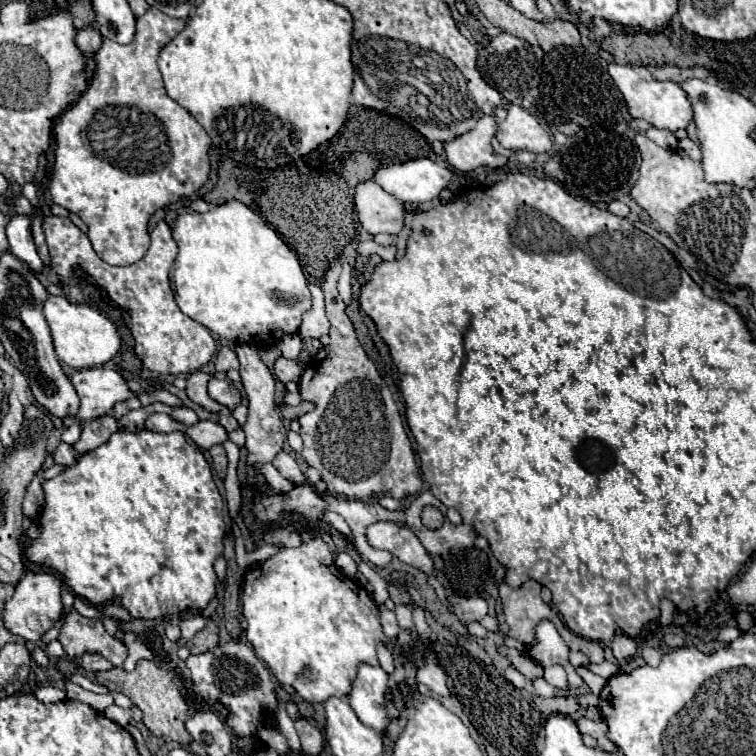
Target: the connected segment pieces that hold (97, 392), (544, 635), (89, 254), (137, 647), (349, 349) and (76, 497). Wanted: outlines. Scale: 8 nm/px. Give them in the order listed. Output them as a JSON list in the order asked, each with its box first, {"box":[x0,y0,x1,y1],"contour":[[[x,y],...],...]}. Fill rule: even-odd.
[{"box":[61,367,134,445],"contour":[[[104,367],[82,369],[72,373],[70,381],[82,403],[76,421],[61,435],[61,440],[69,445],[74,445],[78,441],[81,433],[80,425],[83,421],[104,417],[118,401],[126,401],[134,397],[124,377],[112,369],[104,369]]]},{"box":[530,621,568,667],"contour":[[[542,621],[536,629],[536,643],[530,647],[532,659],[536,659],[542,667],[550,665],[566,665],[568,663],[568,647],[554,629],[550,621]]]},{"box":[42,215,216,375],"contour":[[[46,215],[42,221],[42,229],[46,233],[48,251],[52,255],[50,267],[62,279],[74,277],[74,267],[80,267],[86,275],[90,275],[96,281],[96,285],[106,289],[112,303],[116,303],[118,307],[130,313],[130,321],[132,321],[130,331],[136,341],[134,351],[142,359],[144,367],[148,367],[154,373],[190,375],[212,359],[216,351],[216,343],[210,331],[202,323],[184,315],[174,301],[168,273],[176,259],[178,249],[174,245],[172,231],[166,225],[166,221],[160,221],[152,229],[150,233],[152,241],[150,241],[146,255],[138,263],[128,265],[128,267],[112,267],[104,263],[102,259],[98,259],[86,233],[82,233],[68,217]]]},{"box":[124,633,152,671],"contour":[[[126,633],[124,643],[126,643],[128,651],[130,651],[130,653],[128,653],[128,659],[126,659],[126,663],[124,663],[124,669],[126,669],[126,671],[134,671],[136,661],[140,661],[142,657],[144,657],[144,659],[150,659],[150,657],[152,657],[150,649],[148,649],[146,645],[142,645],[140,641],[136,641],[136,637],[134,637],[132,633]]]},{"box":[300,261,422,499],"contour":[[[336,261],[322,283],[326,297],[326,315],[330,319],[330,343],[322,347],[300,377],[300,395],[314,403],[314,411],[302,415],[300,437],[304,441],[304,461],[318,469],[322,481],[348,499],[372,499],[390,495],[404,499],[416,495],[422,487],[410,439],[404,431],[398,407],[378,375],[376,365],[368,359],[356,339],[356,331],[344,313],[346,305],[336,291],[342,265]],[[354,475],[364,475],[354,479]]]},{"box":[24,431,224,619],"contour":[[[116,431],[110,441],[106,441],[104,445],[100,445],[98,449],[80,455],[76,465],[66,467],[60,475],[56,475],[54,479],[42,481],[42,489],[44,489],[44,509],[42,515],[38,519],[40,523],[40,535],[36,539],[28,539],[26,541],[26,549],[24,549],[24,557],[40,567],[52,569],[58,575],[62,575],[64,583],[82,599],[86,599],[92,605],[102,605],[106,601],[118,599],[120,605],[132,615],[132,617],[142,617],[142,619],[158,619],[158,617],[166,617],[172,613],[180,613],[186,609],[204,609],[212,597],[216,595],[216,573],[214,573],[214,559],[218,559],[222,555],[224,549],[224,503],[222,497],[216,489],[214,477],[212,477],[212,469],[206,461],[206,457],[202,455],[202,451],[198,451],[196,447],[192,447],[190,439],[180,433],[180,431],[172,431],[172,433],[152,433],[152,431],[138,431],[138,433],[126,433],[126,431]]]}]

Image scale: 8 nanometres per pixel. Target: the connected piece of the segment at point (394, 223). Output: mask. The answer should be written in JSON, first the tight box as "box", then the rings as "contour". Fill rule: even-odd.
{"box":[354,181,404,235],"contour":[[[362,181],[356,185],[354,211],[358,215],[358,227],[366,233],[398,235],[402,225],[404,207],[398,199],[390,197],[374,181]]]}

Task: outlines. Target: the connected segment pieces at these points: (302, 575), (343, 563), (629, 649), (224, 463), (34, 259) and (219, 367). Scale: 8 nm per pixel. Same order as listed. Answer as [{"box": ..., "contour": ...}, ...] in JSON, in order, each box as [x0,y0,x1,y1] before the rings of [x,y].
[{"box":[242,537,384,703],"contour":[[[320,537],[296,549],[282,549],[264,561],[262,567],[252,569],[242,587],[242,615],[248,621],[246,639],[252,643],[256,655],[282,685],[292,685],[310,703],[324,703],[332,695],[346,697],[358,663],[378,665],[376,643],[384,639],[378,607],[364,587],[332,573],[332,555]]]},{"box":[336,553,358,577],"contour":[[[338,553],[338,555],[336,555],[336,567],[338,567],[346,577],[354,577],[356,571],[358,571],[356,561],[354,561],[348,553]]]},{"box":[610,633,638,663],"contour":[[[618,633],[618,635],[614,637],[614,641],[610,643],[610,649],[612,649],[614,657],[616,657],[620,663],[622,663],[622,661],[628,661],[628,659],[632,659],[632,657],[636,655],[636,651],[638,651],[638,639]]]},{"box":[208,447,228,481],"contour":[[[214,447],[218,451],[208,451],[210,455],[210,461],[212,461],[212,467],[216,471],[216,477],[220,477],[222,481],[226,479],[226,467],[228,467],[228,457],[226,457],[226,451],[222,447]]]},{"box":[6,215,44,271],"contour":[[[12,215],[8,225],[6,225],[6,237],[10,243],[10,251],[22,259],[24,263],[28,263],[30,269],[40,271],[44,265],[36,253],[34,247],[34,239],[32,239],[32,219],[28,215]]]},{"box":[216,347,238,373],"contour":[[[222,347],[216,355],[216,371],[226,373],[228,369],[238,369],[238,357],[230,347]]]}]

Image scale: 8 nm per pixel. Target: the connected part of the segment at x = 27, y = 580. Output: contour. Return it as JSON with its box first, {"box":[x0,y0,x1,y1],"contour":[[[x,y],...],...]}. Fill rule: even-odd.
{"box":[2,573,62,641],"contour":[[[28,573],[28,575],[24,575],[16,585],[14,595],[4,603],[4,609],[2,609],[4,627],[12,635],[16,635],[24,641],[40,641],[42,635],[60,617],[60,611],[62,611],[60,595],[62,595],[62,585],[54,575],[50,575],[50,573]]]}

